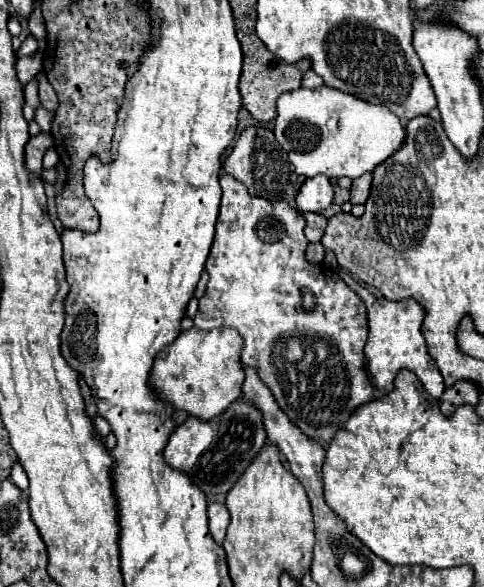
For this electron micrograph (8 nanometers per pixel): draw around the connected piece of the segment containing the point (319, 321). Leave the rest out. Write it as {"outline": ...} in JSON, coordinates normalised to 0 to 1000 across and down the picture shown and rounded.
{"outline":[[[457,296],[457,320],[461,320],[461,337],[457,337],[457,354],[452,354],[452,371],[448,371],[448,395],[444,395],[444,412],[436,419],[436,433],[428,443],[428,463],[432,463],[432,484],[428,494],[419,501],[419,508],[411,511],[411,528],[407,538],[399,542],[399,555],[411,562],[440,562],[440,559],[457,559],[457,555],[473,555],[486,559],[494,566],[494,572],[502,576],[502,596],[498,596],[498,617],[514,620],[531,630],[535,644],[556,658],[556,664],[564,668],[576,695],[597,709],[597,716],[610,719],[610,726],[618,726],[634,746],[659,753],[663,760],[676,760],[684,753],[684,746],[692,746],[696,733],[705,733],[705,719],[713,719],[713,712],[721,712],[742,692],[758,688],[771,681],[771,654],[762,651],[762,641],[754,634],[754,617],[750,617],[750,589],[758,583],[758,542],[754,542],[754,518],[746,514],[746,508],[700,474],[696,463],[680,460],[676,453],[659,450],[638,450],[630,443],[630,422],[634,422],[634,405],[626,399],[630,388],[630,375],[622,365],[614,365],[614,358],[605,358],[597,348],[589,344],[572,344],[560,348],[548,337],[535,334],[519,334],[506,317],[498,310],[490,310],[481,300],[473,296]]]}

